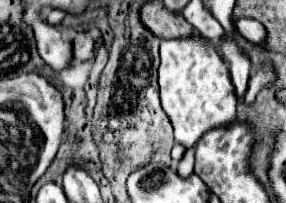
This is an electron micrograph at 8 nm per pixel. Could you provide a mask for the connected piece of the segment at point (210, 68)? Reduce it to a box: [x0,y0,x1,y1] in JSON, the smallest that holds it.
[159,34,237,148]

